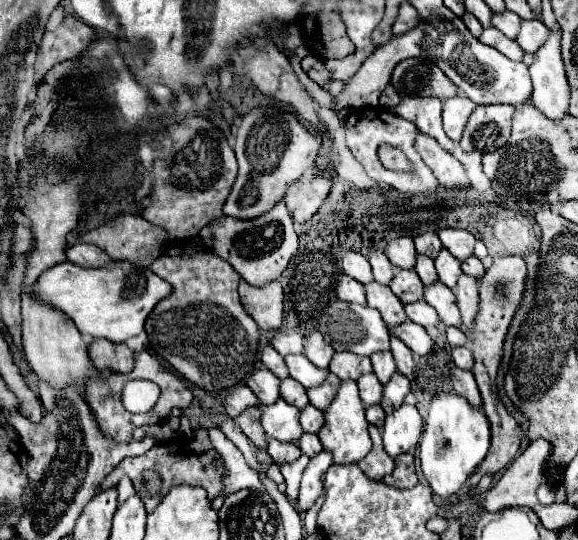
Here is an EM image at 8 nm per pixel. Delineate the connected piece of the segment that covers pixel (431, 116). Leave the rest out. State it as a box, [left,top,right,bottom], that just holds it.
[393,97,453,151]

